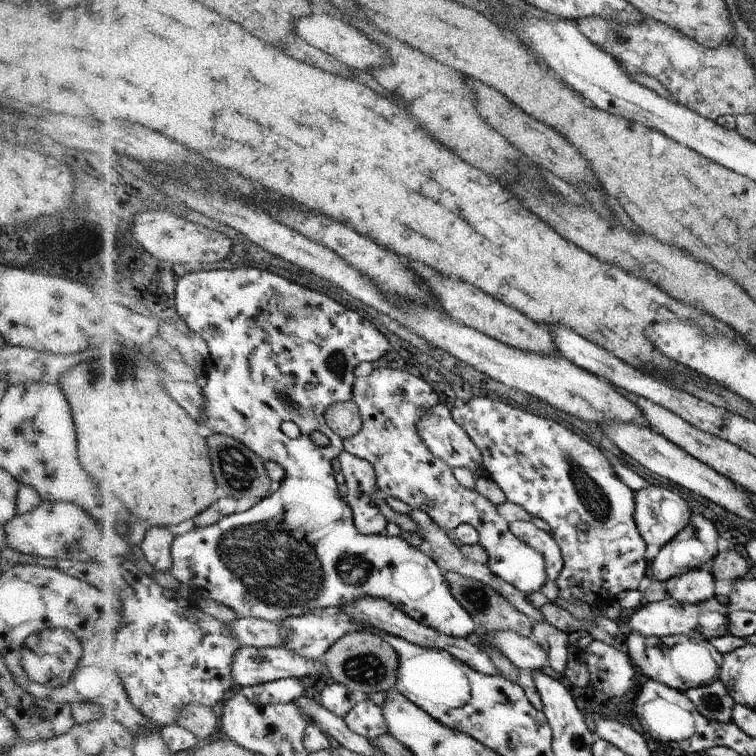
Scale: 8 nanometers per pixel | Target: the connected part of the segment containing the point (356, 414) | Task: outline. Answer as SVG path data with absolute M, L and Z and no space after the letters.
M354 400L332 406L327 413L327 422L344 440L359 434L363 425L362 416Z

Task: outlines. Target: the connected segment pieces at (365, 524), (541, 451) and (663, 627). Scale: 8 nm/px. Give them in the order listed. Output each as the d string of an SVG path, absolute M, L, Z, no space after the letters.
M347 451L340 456L340 460L347 480L347 500L354 512L355 526L364 535L378 535L386 530L388 522L374 503L378 491L374 468L366 460Z
M474 396L462 408L456 408L454 406L450 410L453 420L469 435L475 448L480 452L481 466L484 472L502 489L502 492L506 495L506 499L511 503L522 506L533 517L541 518L546 524L550 525L548 532L551 534L551 538L558 544L563 558L563 571L556 580L559 588L558 597L569 600L577 598L581 601L584 600L585 603L592 604L592 602L598 602L598 600L614 600L622 592L638 590L638 584L644 578L648 564L644 560L646 546L644 546L644 540L642 540L633 519L635 508L634 491L627 483L620 481L619 476L615 474L615 468L612 466L612 462L608 460L607 456L604 456L596 446L592 446L588 440L576 436L570 428L566 428L566 426L562 426L558 422L552 422L548 418L530 414L530 412L526 412L522 408L514 408L514 406L506 404L506 402L498 402L498 400L492 400L492 398L476 398Z
M668 595L664 600L644 603L637 608L628 621L632 632L647 635L648 637L667 637L670 635L686 635L694 638L712 640L726 636L728 632L728 612L732 609L730 604L720 603L715 597L698 602L698 604L684 604Z

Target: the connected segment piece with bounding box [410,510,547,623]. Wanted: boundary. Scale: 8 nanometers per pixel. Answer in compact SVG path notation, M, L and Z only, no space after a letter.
M412 510L410 517L417 522L420 526L420 531L417 533L423 539L422 549L426 550L426 553L435 560L437 565L446 570L460 574L462 577L467 577L473 579L474 581L479 581L485 583L487 586L490 586L492 589L495 589L503 596L507 602L512 603L518 610L522 611L524 615L527 615L530 619L534 620L535 623L546 623L545 617L540 612L540 609L536 609L530 602L527 600L527 595L520 592L519 589L516 589L514 586L508 584L495 576L487 564L476 563L466 559L460 552L459 548L455 546L452 540L448 537L447 532L439 528L431 519L426 512L420 510Z

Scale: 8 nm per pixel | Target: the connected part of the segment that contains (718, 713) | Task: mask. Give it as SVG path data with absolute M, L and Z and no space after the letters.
M719 679L702 687L693 687L685 693L685 696L706 719L722 723L731 721L735 702L727 694L724 684Z

